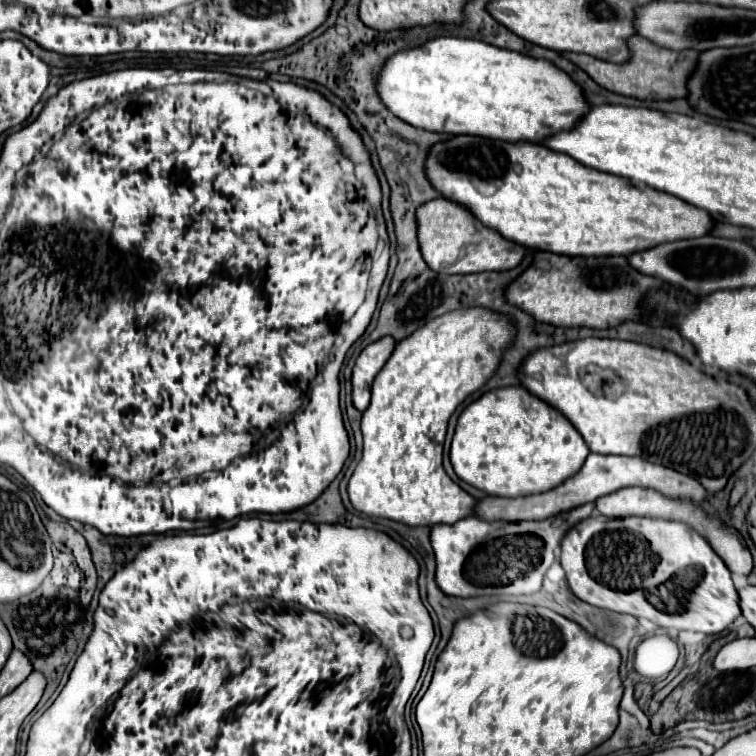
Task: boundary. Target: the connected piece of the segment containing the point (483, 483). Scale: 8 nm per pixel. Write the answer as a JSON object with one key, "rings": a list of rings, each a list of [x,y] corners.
{"rings":[[[523,386],[485,392],[459,416],[451,442],[455,474],[489,496],[529,496],[547,492],[575,476],[589,448],[575,426],[553,406]]]}

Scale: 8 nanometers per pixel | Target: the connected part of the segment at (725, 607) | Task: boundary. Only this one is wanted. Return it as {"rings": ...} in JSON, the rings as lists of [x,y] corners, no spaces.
{"rings":[[[589,516],[575,524],[563,536],[561,566],[567,574],[569,588],[583,602],[597,608],[631,614],[635,618],[647,618],[661,628],[719,634],[741,614],[737,590],[733,586],[729,568],[713,552],[709,542],[685,522],[641,516]]]}

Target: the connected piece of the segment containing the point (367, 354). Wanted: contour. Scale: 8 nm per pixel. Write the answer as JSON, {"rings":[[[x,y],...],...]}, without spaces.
{"rings":[[[383,336],[381,340],[369,344],[361,356],[357,358],[357,364],[353,368],[353,406],[357,410],[367,410],[369,406],[369,392],[375,376],[379,374],[381,366],[389,360],[389,356],[395,350],[395,340],[391,336]]]}

